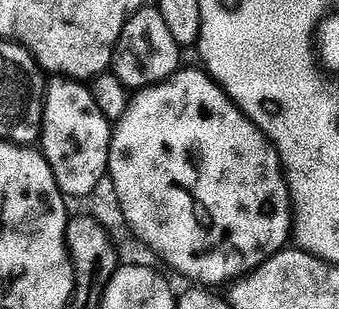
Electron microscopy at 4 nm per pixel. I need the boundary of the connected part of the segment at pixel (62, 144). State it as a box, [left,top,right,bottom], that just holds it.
[38,78,113,197]

